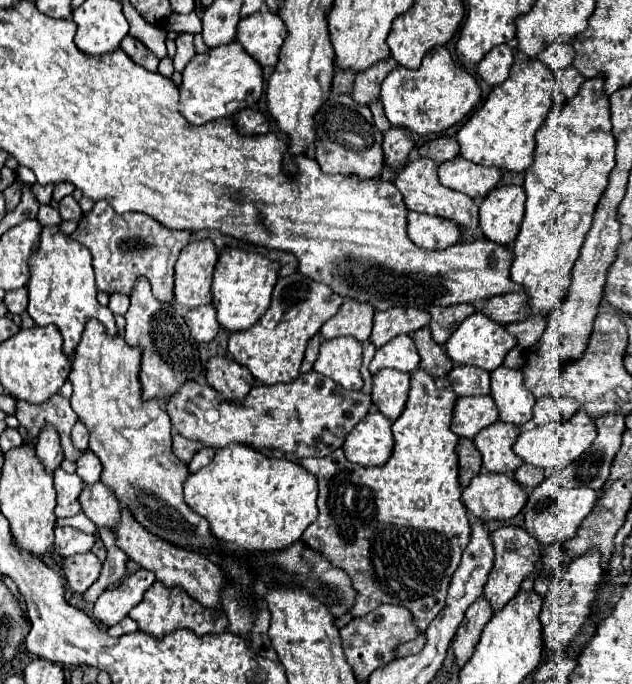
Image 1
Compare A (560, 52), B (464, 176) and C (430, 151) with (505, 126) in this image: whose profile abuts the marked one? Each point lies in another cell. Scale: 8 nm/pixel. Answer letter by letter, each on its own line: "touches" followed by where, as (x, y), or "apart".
A: touches (546, 65)
B: touches (479, 164)
C: touches (458, 145)

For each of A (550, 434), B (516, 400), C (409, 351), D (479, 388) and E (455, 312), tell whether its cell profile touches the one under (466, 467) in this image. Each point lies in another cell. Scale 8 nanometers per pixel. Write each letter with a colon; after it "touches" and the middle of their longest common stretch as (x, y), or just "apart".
A: apart
B: apart
C: apart
D: apart
E: apart

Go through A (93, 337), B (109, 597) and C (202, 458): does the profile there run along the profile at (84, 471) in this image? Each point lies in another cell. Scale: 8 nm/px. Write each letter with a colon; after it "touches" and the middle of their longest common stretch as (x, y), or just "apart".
A: touches (99, 461)
B: apart
C: apart

